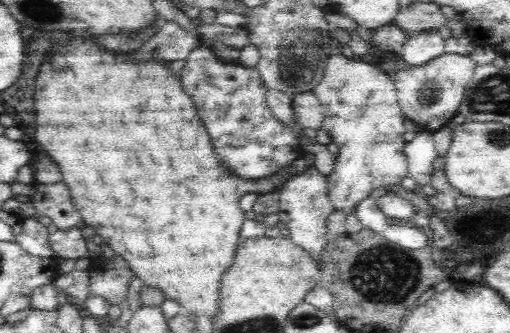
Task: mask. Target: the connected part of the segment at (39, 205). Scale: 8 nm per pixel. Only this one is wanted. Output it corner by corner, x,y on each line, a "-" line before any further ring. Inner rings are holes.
63,181
52,185
33,183
31,189
30,203
46,222
62,231
83,225
80,213
72,203
70,190

